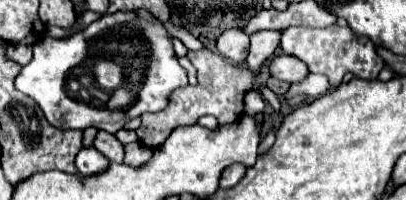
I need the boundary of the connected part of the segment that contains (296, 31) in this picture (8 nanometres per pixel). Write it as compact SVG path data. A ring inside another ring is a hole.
M289 27L281 33L281 45L285 55L295 55L309 65L311 73L321 73L329 77L331 87L339 87L343 75L351 71L361 79L377 79L379 71L383 69L383 59L375 53L375 45L371 39L357 37L349 31L349 27L325 27L325 29L305 29L305 27Z

